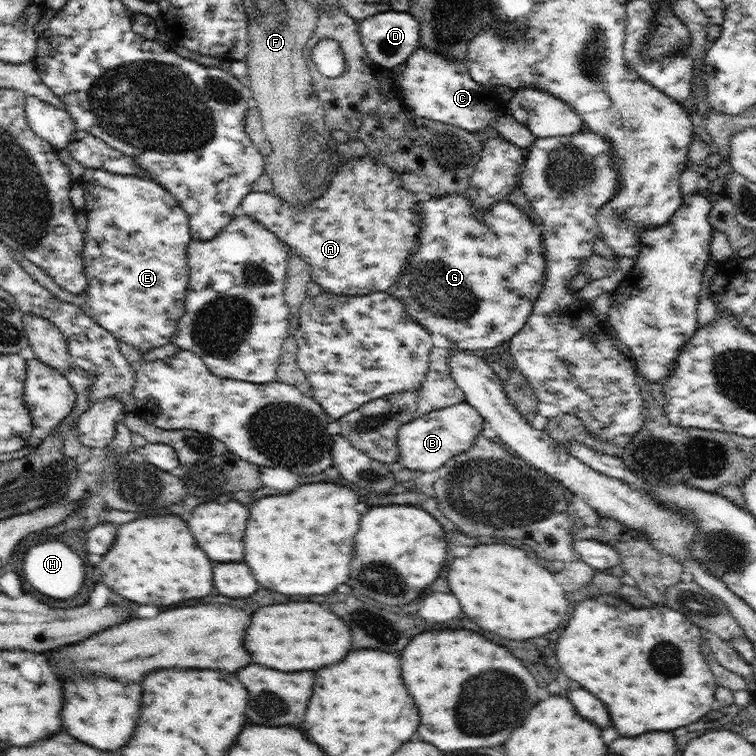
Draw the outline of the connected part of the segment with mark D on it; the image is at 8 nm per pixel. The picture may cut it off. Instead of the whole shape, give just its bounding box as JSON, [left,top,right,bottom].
[359,12,420,69]

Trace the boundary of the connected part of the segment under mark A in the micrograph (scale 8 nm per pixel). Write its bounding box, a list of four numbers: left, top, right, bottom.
[240,158,421,296]

